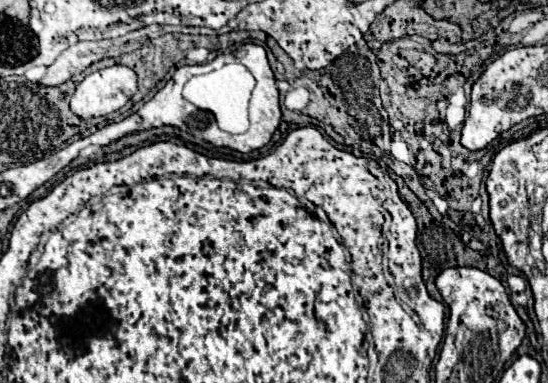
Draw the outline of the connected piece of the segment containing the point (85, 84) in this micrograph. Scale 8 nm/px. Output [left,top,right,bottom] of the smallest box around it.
[70,65,136,119]

